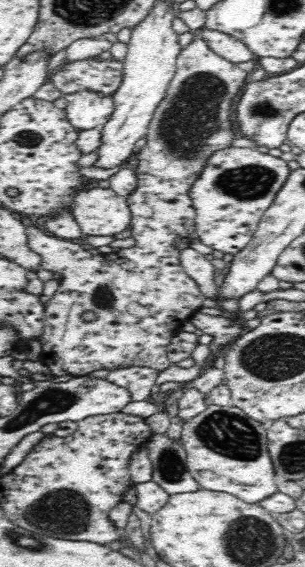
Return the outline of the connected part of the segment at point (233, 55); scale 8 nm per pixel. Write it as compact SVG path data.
M204 28L196 32L202 36L202 39L206 41L211 50L214 50L223 59L231 63L238 64L256 59L243 41L231 35L216 30L206 30Z

